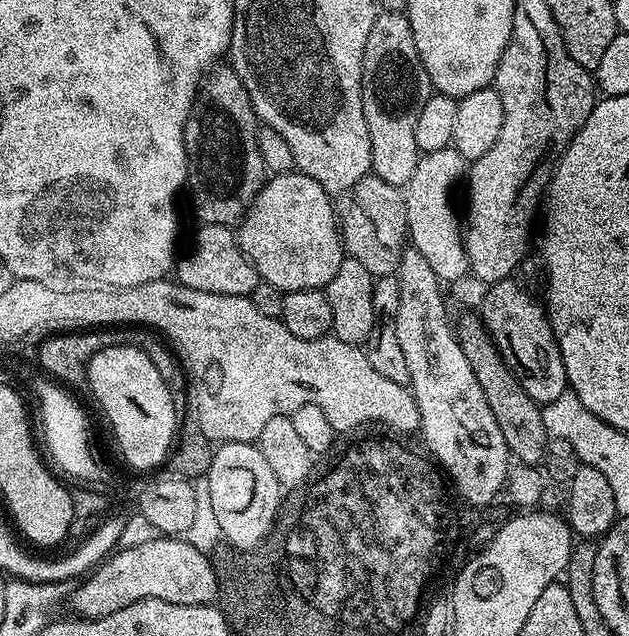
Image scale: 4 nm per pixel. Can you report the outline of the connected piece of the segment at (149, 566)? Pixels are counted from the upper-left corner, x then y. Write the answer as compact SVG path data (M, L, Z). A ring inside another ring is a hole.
M157 534L149 542L141 542L141 546L120 547L83 582L76 592L74 589L70 593L69 605L75 611L72 613L84 620L103 618L105 614L125 610L125 606L133 606L133 602L141 602L145 598L161 598L161 602L181 606L212 605L219 598L219 583L210 555L197 550L197 546L185 538L162 534Z

